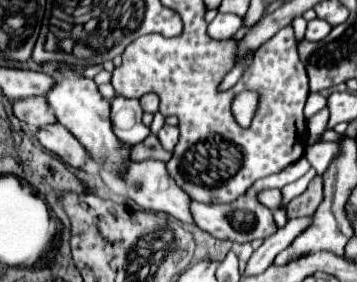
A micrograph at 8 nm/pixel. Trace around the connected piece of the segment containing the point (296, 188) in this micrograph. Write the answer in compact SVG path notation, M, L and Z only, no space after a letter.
M310 169L304 177L300 177L298 181L294 181L294 183L290 183L290 185L286 185L284 189L282 189L282 205L286 205L292 197L296 197L296 195L300 195L306 187L308 187L308 183L314 179L314 175L316 175L316 171L314 169Z

